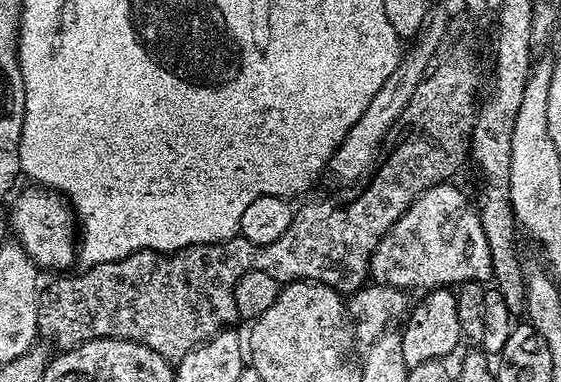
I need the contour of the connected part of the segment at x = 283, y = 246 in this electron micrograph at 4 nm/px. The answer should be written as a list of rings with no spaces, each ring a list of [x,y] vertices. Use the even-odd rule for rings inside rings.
[[[463,43],[457,44],[445,55],[423,76],[409,105],[401,111],[401,117],[389,129],[383,141],[381,158],[373,174],[366,180],[367,188],[352,203],[334,203],[331,199],[307,203],[300,211],[298,208],[292,214],[289,229],[285,229],[277,241],[264,247],[236,237],[223,243],[185,247],[172,255],[158,251],[135,251],[124,259],[80,270],[80,275],[64,274],[52,278],[55,280],[39,292],[40,336],[44,340],[47,338],[48,344],[56,343],[59,349],[76,347],[94,339],[128,339],[153,349],[153,353],[161,353],[161,357],[178,361],[184,359],[194,347],[209,341],[218,331],[228,330],[234,324],[231,322],[239,319],[235,286],[246,271],[269,273],[269,277],[281,285],[306,281],[324,283],[340,293],[358,291],[368,282],[371,258],[387,230],[407,212],[409,205],[413,205],[422,191],[428,191],[438,183],[448,182],[452,178],[451,174],[463,162],[468,162],[469,140],[477,114],[475,86],[479,83],[479,63],[475,60],[474,49]]]

